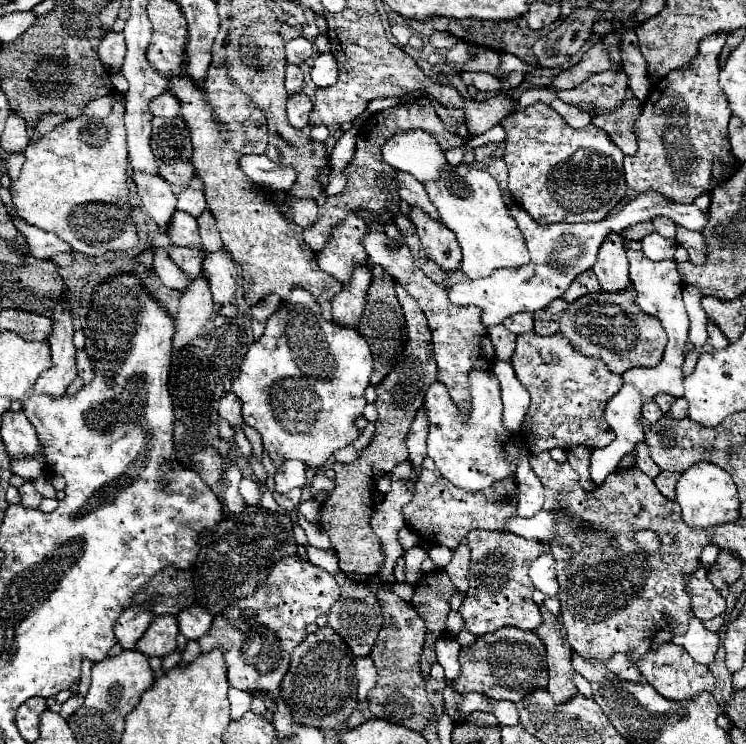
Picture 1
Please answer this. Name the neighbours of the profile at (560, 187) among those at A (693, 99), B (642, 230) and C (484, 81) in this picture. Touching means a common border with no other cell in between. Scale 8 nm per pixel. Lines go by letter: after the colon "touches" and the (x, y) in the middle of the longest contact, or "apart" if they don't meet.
A: touches (622, 171)
B: apart
C: apart

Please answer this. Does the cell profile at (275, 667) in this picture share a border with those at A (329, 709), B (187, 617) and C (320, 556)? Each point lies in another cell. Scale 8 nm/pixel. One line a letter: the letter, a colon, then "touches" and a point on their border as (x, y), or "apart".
A: touches (289, 662)
B: touches (208, 630)
C: touches (320, 566)

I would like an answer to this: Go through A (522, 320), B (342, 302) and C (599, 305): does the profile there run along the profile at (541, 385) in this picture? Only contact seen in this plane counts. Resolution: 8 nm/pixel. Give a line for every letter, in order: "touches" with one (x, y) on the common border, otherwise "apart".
A: touches (525, 333)
B: apart
C: touches (589, 356)

